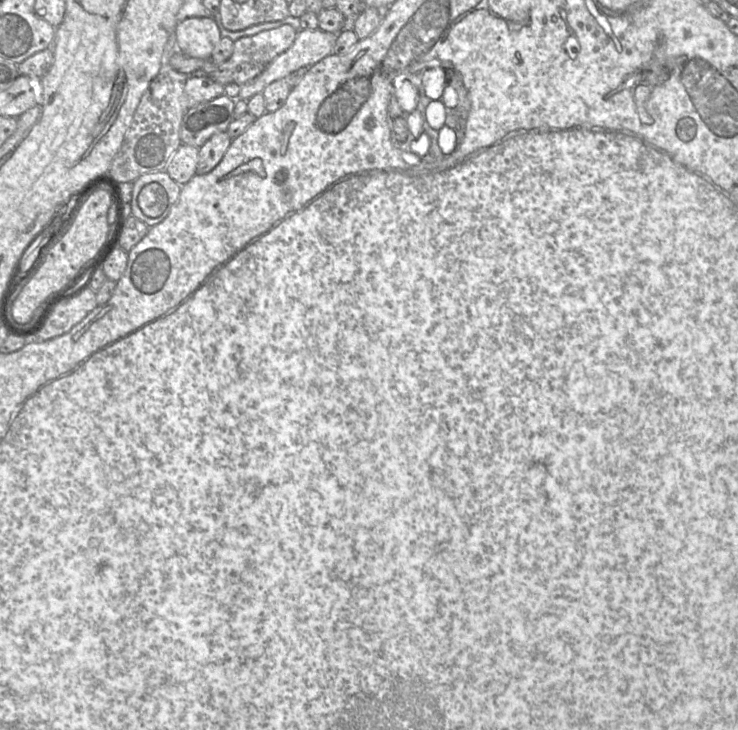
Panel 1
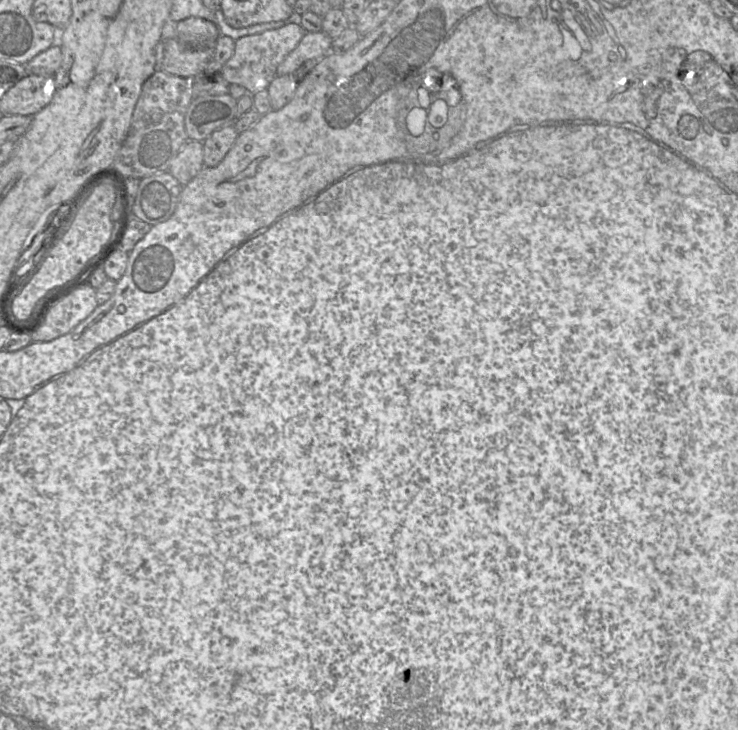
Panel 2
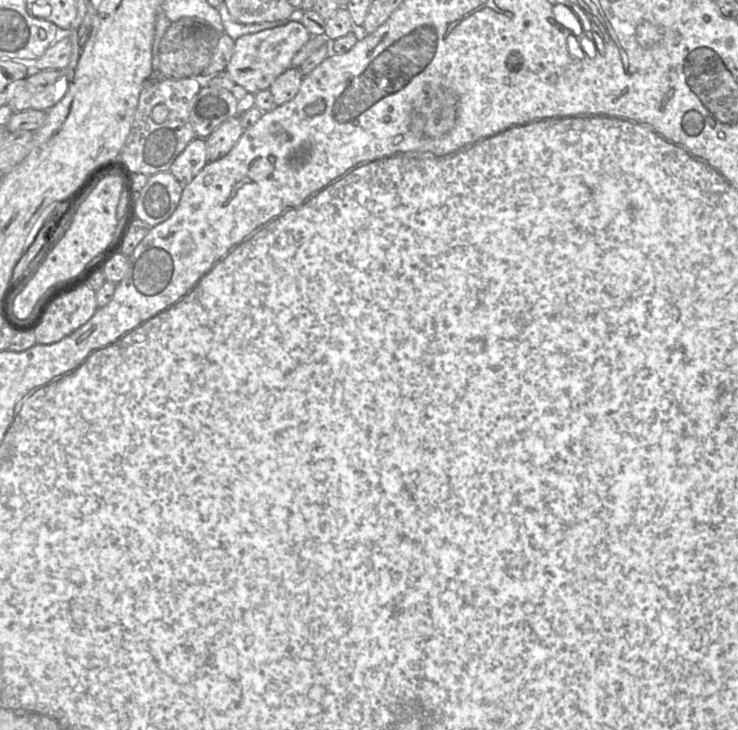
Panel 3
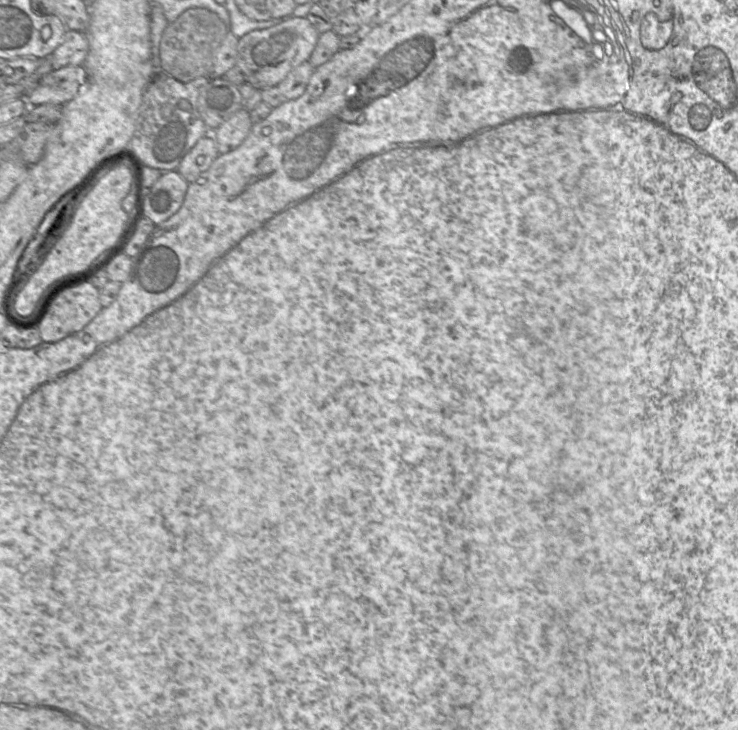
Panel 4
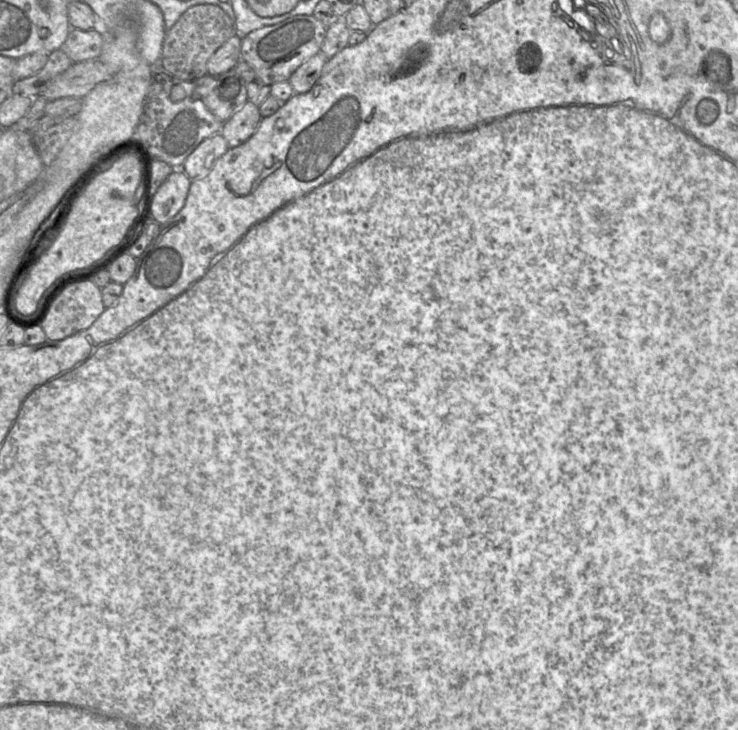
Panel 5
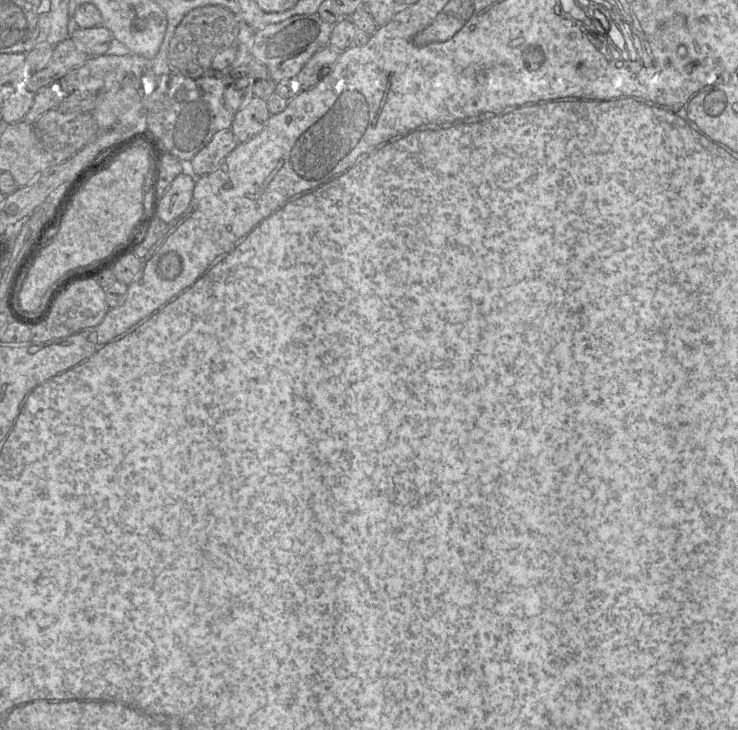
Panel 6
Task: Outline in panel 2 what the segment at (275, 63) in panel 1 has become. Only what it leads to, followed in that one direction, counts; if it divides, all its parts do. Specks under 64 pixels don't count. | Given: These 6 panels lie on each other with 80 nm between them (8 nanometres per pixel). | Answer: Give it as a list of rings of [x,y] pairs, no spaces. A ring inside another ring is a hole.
[[[323,31],[306,32],[296,48],[277,67],[276,75],[292,74],[305,61],[323,58],[331,51],[332,40]]]

